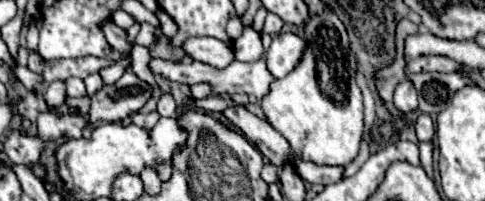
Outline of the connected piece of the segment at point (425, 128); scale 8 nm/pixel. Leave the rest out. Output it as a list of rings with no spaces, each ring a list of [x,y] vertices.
[[[422,113],[416,119],[416,135],[418,135],[418,141],[430,141],[434,137],[434,121],[430,119],[430,115]]]

